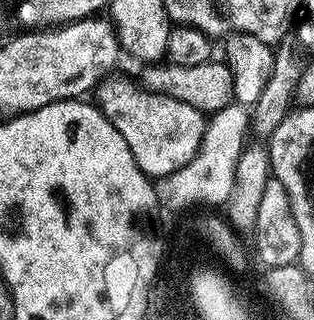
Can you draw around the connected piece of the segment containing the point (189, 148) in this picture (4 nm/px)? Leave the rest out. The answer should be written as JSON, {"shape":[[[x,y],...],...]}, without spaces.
{"shape":[[[104,76],[93,90],[94,104],[121,131],[121,139],[129,143],[129,151],[133,151],[133,159],[137,159],[137,167],[147,174],[148,178],[158,179],[185,166],[195,157],[199,149],[200,139],[206,129],[205,114],[197,107],[189,107],[189,103],[181,103],[181,99],[166,97],[154,90],[144,87],[138,80],[130,81],[127,77]]]}

